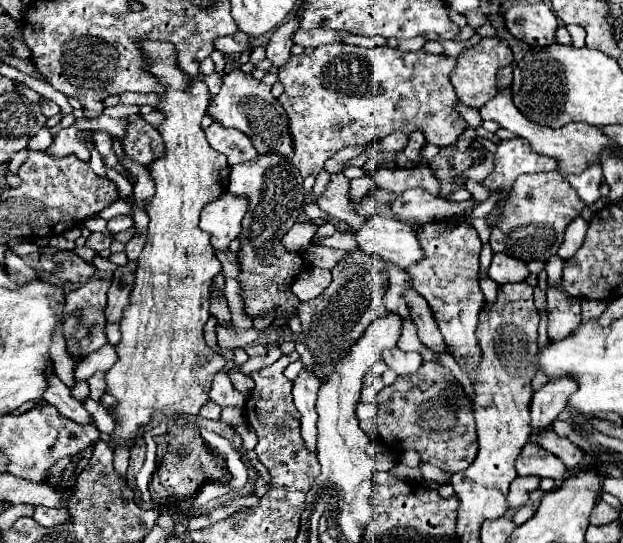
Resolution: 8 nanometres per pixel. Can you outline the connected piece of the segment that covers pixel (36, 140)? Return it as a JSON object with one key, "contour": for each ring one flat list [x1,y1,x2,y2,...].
{"contour":[[44,126,40,130,40,134,36,134,32,138,32,142,28,144,28,148,32,148,32,150,46,150,46,148,50,148,50,144,52,144,52,134,50,134,50,128]]}

